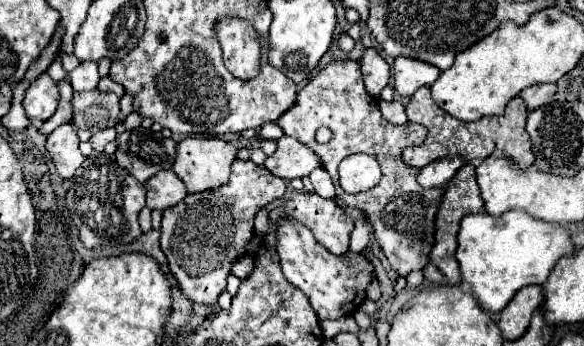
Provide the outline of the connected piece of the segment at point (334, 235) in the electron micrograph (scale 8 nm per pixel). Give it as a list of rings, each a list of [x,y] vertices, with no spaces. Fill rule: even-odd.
[[[294,194],[286,204],[276,206],[276,210],[284,210],[286,216],[298,220],[308,226],[326,250],[334,254],[348,252],[350,232],[354,228],[350,214],[346,214],[336,198],[322,198],[318,194]]]

